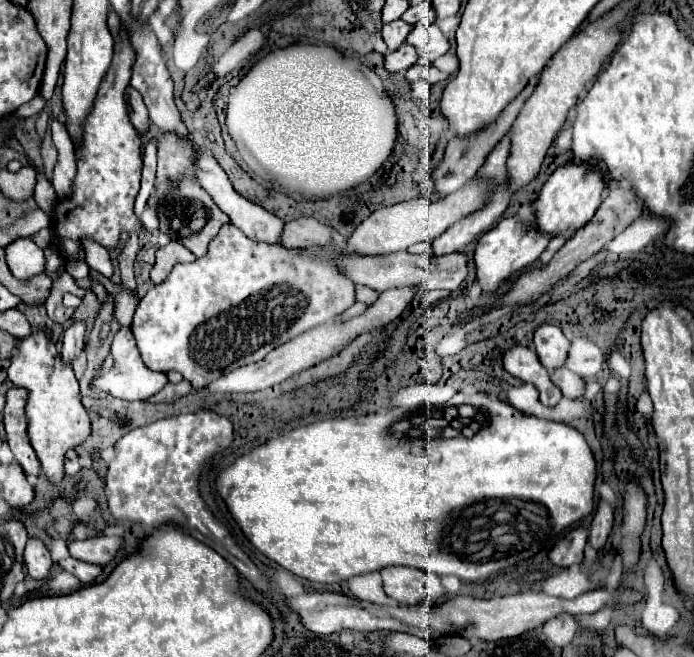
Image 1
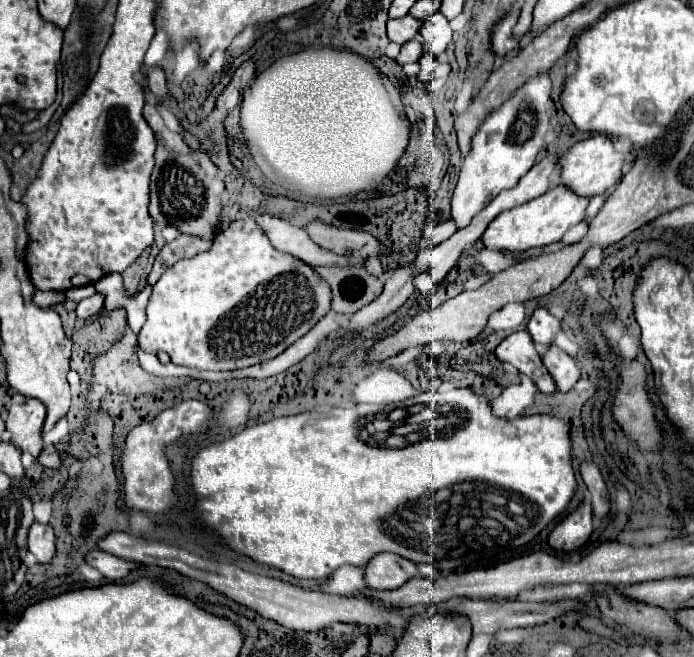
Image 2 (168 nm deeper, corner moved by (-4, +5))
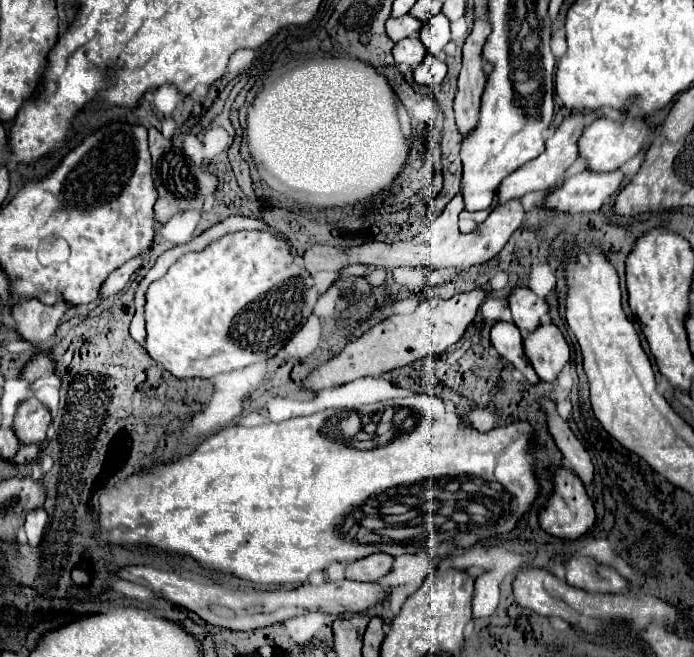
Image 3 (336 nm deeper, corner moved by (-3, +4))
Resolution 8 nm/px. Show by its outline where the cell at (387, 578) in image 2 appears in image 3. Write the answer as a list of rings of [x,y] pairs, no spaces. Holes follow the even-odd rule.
[[[371,554],[347,564],[345,578],[355,582],[373,582],[389,574],[391,568],[393,568],[393,558],[389,554]]]

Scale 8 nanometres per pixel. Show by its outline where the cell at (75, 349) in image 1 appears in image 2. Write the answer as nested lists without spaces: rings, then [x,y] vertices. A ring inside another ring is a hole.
[[[94,293],[92,297],[80,301],[78,307],[76,307],[78,319],[88,319],[88,317],[96,315],[102,309],[102,303],[104,303],[104,295],[100,295],[100,293]]]

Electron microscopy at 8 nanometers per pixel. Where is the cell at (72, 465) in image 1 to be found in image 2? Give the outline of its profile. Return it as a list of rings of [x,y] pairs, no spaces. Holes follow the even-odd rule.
[[[46,447],[42,453],[40,453],[40,457],[38,457],[38,461],[42,463],[42,465],[46,465],[46,467],[60,467],[62,465],[62,455],[60,455],[60,451],[56,449],[56,447]]]

